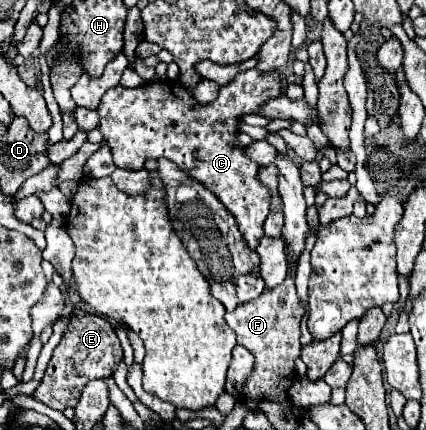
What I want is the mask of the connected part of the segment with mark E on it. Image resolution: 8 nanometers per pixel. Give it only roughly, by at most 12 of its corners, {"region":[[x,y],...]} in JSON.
{"region":[[95,313],[71,321],[33,397],[75,407],[123,349]]}

